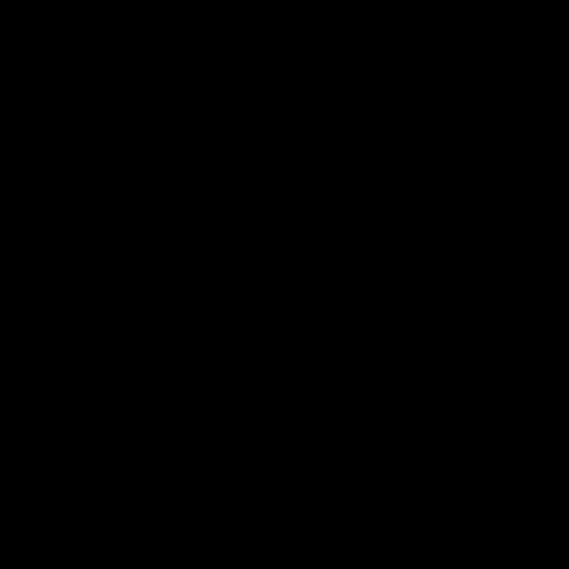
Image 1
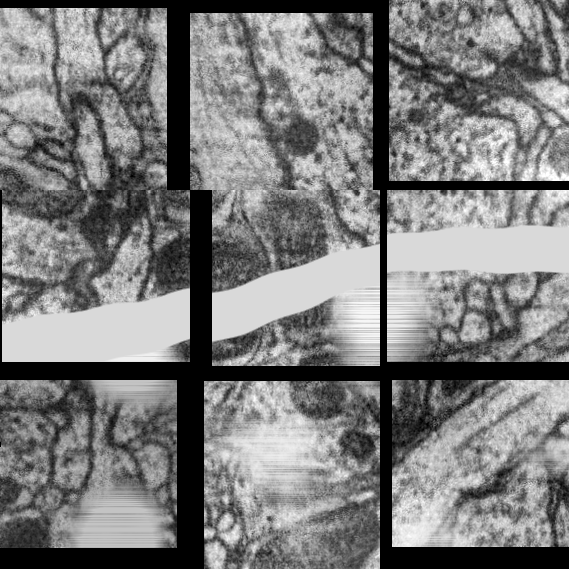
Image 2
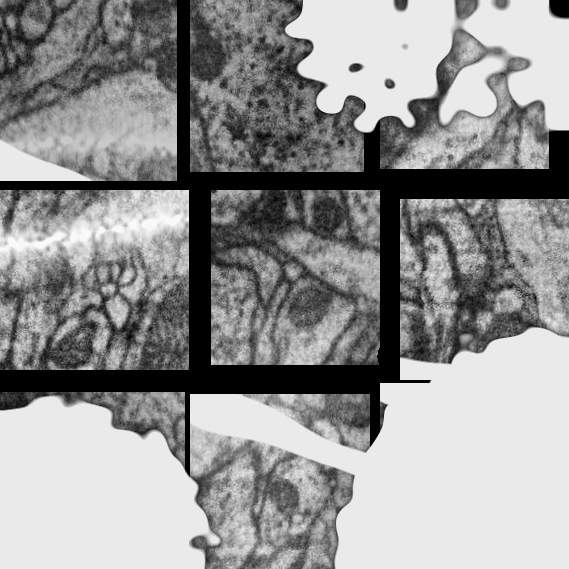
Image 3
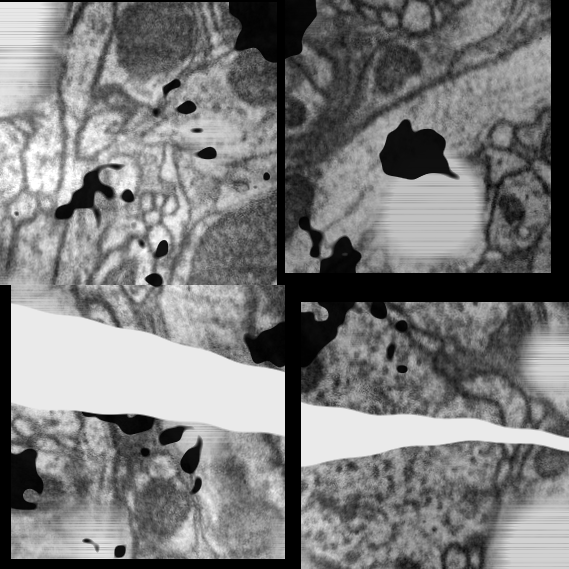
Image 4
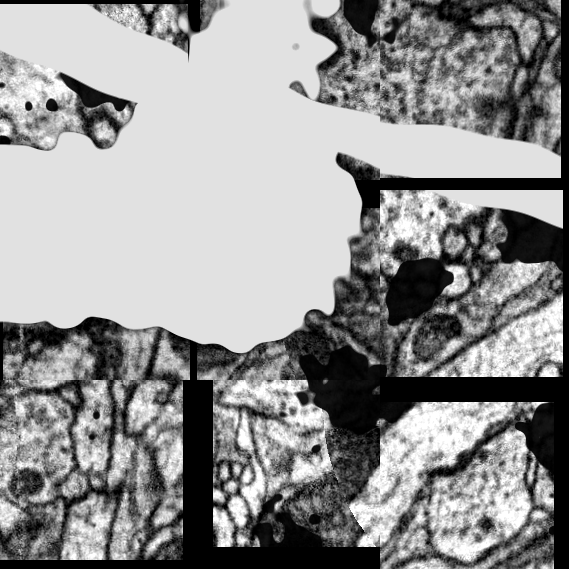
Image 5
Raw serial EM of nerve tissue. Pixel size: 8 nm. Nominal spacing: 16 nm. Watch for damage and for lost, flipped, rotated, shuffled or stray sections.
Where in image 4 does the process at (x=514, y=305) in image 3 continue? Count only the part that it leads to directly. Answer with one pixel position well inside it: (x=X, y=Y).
(x=162, y=467)

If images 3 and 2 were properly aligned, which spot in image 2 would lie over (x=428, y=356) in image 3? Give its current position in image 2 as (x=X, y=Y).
(x=108, y=190)

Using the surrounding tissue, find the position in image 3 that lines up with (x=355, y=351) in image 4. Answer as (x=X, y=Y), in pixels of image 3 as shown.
(x=260, y=37)

